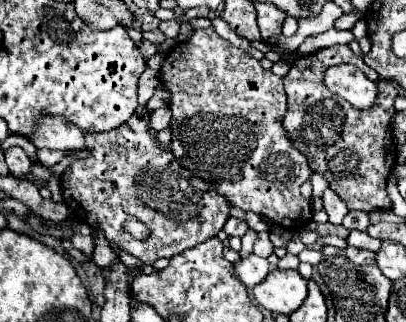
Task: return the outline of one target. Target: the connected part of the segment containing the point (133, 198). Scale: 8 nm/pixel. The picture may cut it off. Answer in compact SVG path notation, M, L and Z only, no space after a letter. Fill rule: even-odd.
M138 106L134 114L118 128L86 134L86 146L88 150L94 150L94 154L86 160L70 164L60 176L64 202L76 220L88 224L94 230L100 230L110 244L132 254L142 264L152 266L158 258L172 258L188 248L198 246L200 242L206 242L206 238L216 236L230 218L230 204L226 202L226 198L210 190L204 180L194 178L176 162L176 158L170 154L170 148L162 146L156 140L156 132L148 128L148 110L144 106ZM130 218L146 224L146 228L150 230L150 236L146 240L136 240L130 232L124 230L124 222Z

